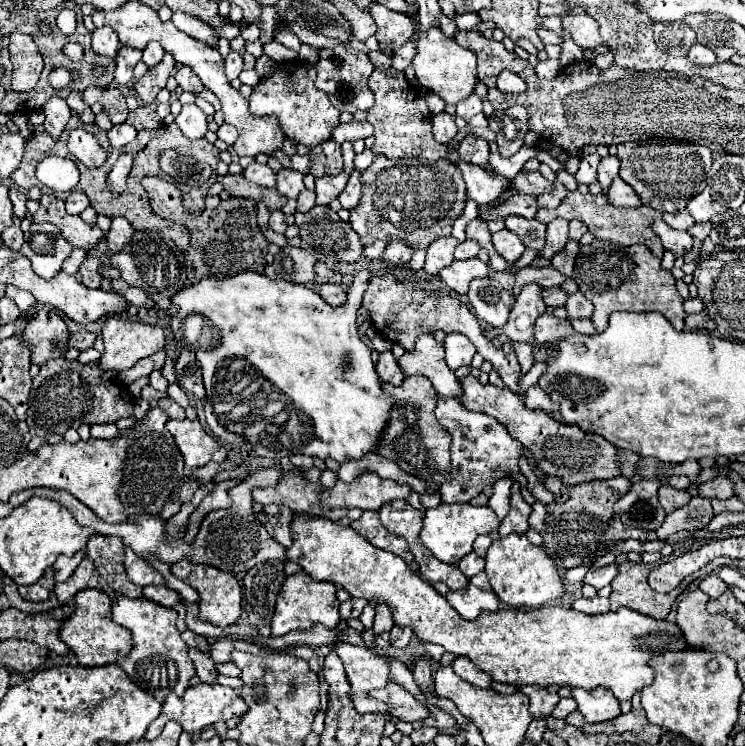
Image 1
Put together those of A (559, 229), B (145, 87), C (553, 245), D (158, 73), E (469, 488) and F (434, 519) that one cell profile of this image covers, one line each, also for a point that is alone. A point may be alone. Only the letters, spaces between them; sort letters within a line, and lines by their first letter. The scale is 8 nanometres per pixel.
A C
B D
E
F

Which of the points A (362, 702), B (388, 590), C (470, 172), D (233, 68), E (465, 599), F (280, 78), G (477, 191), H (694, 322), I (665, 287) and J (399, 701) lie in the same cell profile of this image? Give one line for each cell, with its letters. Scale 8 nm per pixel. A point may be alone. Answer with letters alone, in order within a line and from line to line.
A
B
C G
D
E
F
H
I
J

